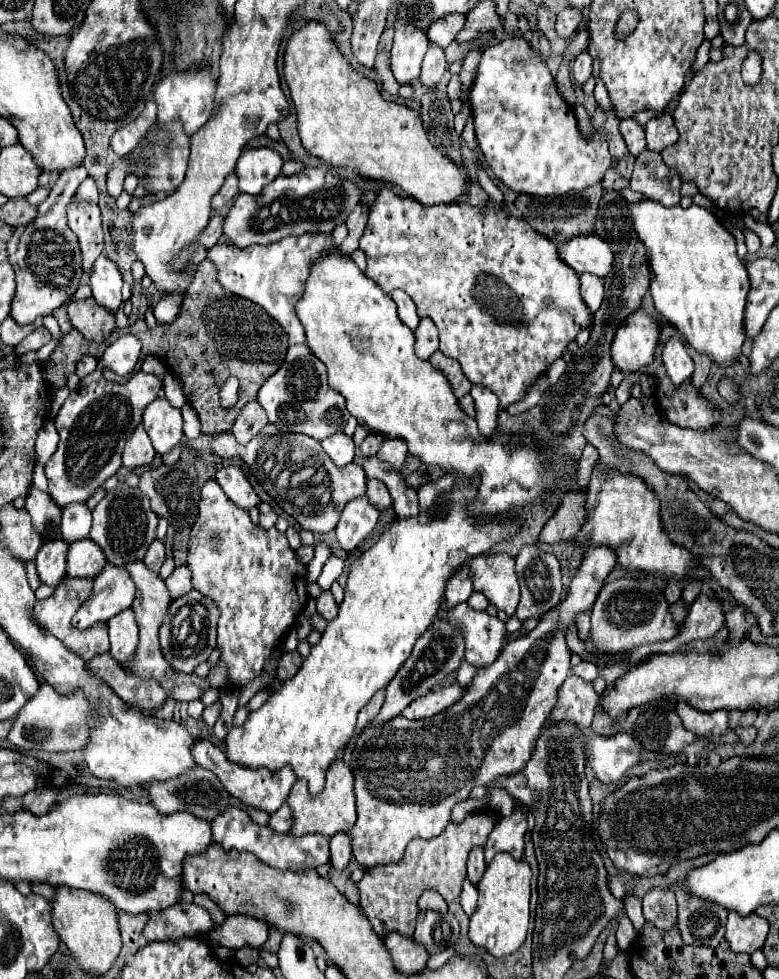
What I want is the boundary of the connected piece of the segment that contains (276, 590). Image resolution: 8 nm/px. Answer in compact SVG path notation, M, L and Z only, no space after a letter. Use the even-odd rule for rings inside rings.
M208 480L202 486L200 518L190 532L188 544L188 566L192 570L194 588L212 596L220 608L218 620L218 648L222 650L222 660L228 664L228 686L244 686L248 680L260 676L266 658L280 644L286 630L294 624L296 616L308 600L306 592L306 566L298 562L294 550L288 546L288 540L276 528L264 530L250 522L248 510L238 508L226 494L220 490L216 480Z

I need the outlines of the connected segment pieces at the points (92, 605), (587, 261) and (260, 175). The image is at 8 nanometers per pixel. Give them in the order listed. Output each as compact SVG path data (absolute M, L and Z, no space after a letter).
M106 564L104 572L94 578L90 598L72 616L72 626L86 630L98 622L108 622L112 616L130 608L136 586L124 568Z
M596 234L574 236L572 240L558 246L558 254L578 274L590 272L600 278L606 278L614 262L608 244L604 244L604 240L600 240Z
M268 146L246 148L236 164L238 188L240 192L258 194L266 184L270 184L282 168L282 158L276 150Z

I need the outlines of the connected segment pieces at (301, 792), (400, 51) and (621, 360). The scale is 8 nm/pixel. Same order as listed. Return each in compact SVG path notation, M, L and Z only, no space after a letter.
M334 760L326 772L326 784L320 794L310 796L308 784L304 780L296 780L292 792L288 796L288 804L294 812L294 824L290 834L304 836L304 834L322 834L334 836L338 832L348 832L356 824L356 804L354 804L354 774L352 768L344 760Z
M402 6L396 18L396 34L390 58L390 70L398 84L412 84L420 76L420 64L428 48L428 36L410 24L412 10Z
M642 308L624 318L610 346L614 366L624 374L644 370L652 364L658 334L660 326Z

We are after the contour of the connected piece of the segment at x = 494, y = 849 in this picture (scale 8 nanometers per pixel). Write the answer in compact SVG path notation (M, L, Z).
M516 804L514 812L510 816L504 816L504 818L498 820L498 824L490 832L488 842L484 846L486 862L492 862L492 858L498 852L508 852L514 858L522 858L524 856L526 814L528 814L528 806Z

